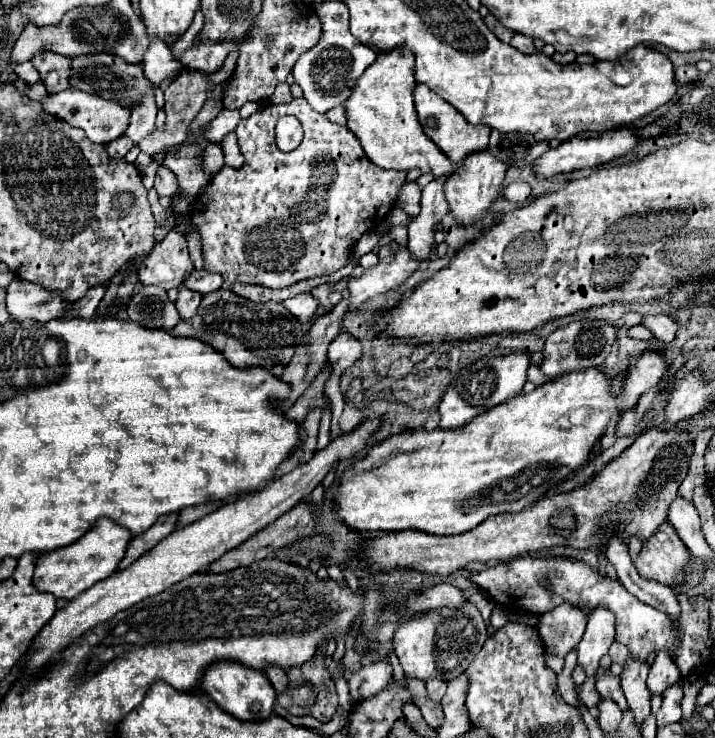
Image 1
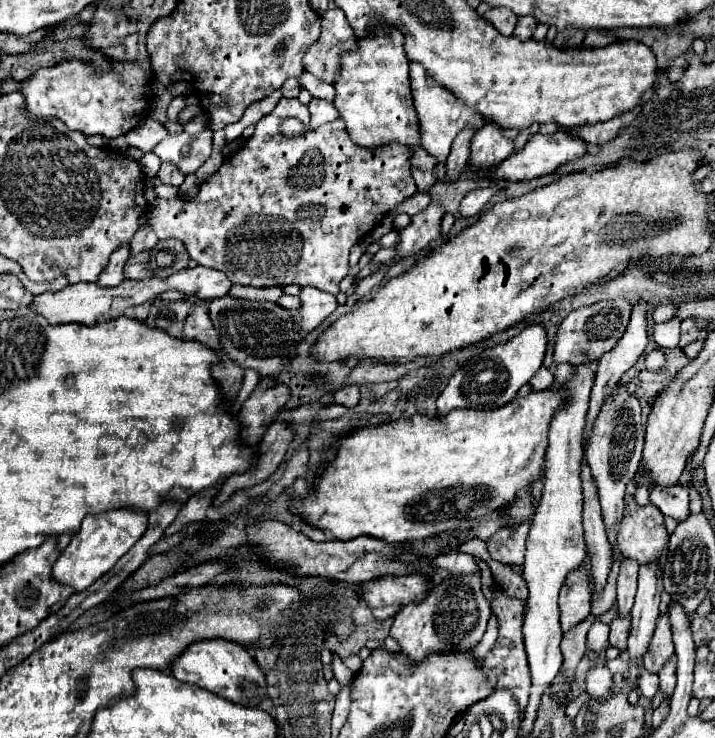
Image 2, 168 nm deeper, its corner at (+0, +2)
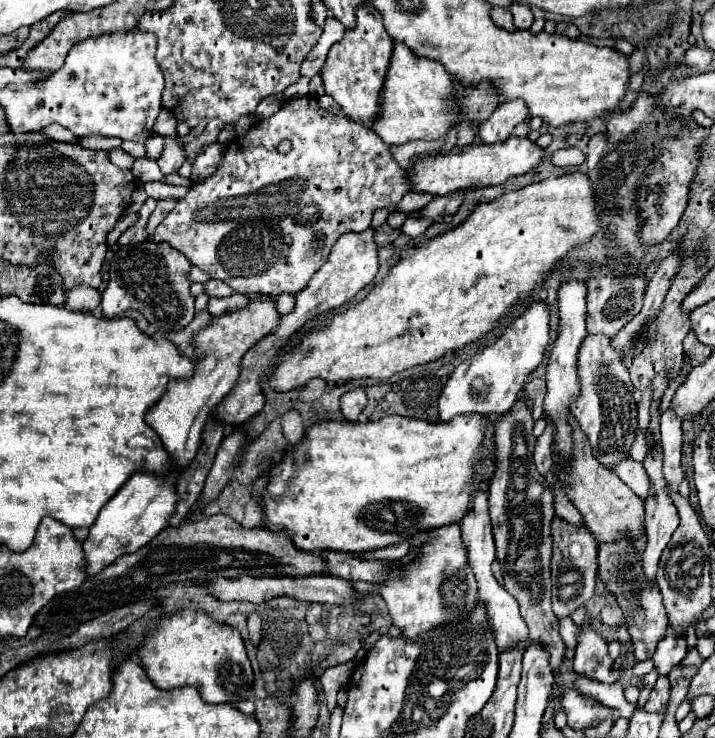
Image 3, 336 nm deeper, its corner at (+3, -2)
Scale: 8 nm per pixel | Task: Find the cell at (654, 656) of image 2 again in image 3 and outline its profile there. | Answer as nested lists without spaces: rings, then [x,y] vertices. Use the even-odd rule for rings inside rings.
[[[629,541],[619,543],[601,543],[599,545],[599,577],[607,587],[617,595],[623,615],[627,619],[629,633],[633,637],[633,655],[635,659],[651,659],[655,653],[657,643],[663,639],[667,631],[667,613],[663,609],[663,599],[657,585],[647,585],[641,569],[641,559],[635,557],[635,545]]]

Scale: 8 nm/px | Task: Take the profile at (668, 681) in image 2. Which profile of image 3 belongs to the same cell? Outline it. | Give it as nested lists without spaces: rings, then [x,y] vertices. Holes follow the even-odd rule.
[[[669,627],[665,639],[659,641],[655,655],[653,655],[655,671],[659,673],[659,677],[669,675],[671,669],[681,663],[685,653],[687,653],[687,641],[683,637],[675,637],[675,631]]]

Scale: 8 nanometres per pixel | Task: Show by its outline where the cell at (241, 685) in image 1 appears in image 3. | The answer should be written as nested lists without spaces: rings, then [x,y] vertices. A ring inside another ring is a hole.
[[[185,609],[161,619],[143,641],[137,653],[143,669],[159,689],[175,689],[191,685],[207,703],[239,705],[251,697],[253,669],[245,653],[243,639],[237,629],[221,625],[203,611]]]

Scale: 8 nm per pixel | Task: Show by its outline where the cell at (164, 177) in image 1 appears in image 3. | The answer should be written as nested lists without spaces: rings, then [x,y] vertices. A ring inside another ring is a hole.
[[[167,139],[165,143],[165,149],[157,161],[159,169],[163,175],[171,175],[175,173],[181,165],[185,163],[185,153],[183,153],[183,147],[177,143],[177,139]]]

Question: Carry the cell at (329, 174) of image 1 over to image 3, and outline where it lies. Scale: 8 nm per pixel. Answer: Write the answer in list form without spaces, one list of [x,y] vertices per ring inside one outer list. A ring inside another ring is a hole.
[[[301,97],[301,99],[293,99],[293,101],[287,101],[275,115],[271,115],[269,119],[261,119],[257,121],[247,135],[243,137],[237,137],[235,141],[229,143],[227,147],[227,153],[223,157],[223,161],[219,163],[217,171],[207,177],[205,181],[193,185],[185,197],[181,197],[175,205],[175,209],[161,221],[161,225],[155,229],[155,235],[153,235],[153,241],[155,243],[169,243],[173,245],[177,251],[181,251],[189,261],[191,265],[199,267],[201,271],[205,271],[211,279],[219,279],[219,281],[225,281],[235,293],[245,293],[245,295],[255,295],[255,293],[269,293],[269,295],[281,295],[281,293],[289,293],[289,295],[295,295],[297,291],[305,289],[309,279],[319,271],[319,267],[327,261],[329,253],[331,253],[331,247],[333,243],[343,235],[343,233],[359,233],[359,231],[365,231],[369,225],[371,225],[371,217],[377,209],[383,209],[383,207],[395,207],[403,195],[409,191],[409,177],[405,175],[405,171],[397,165],[397,161],[393,159],[391,155],[391,149],[389,145],[385,145],[385,141],[369,127],[363,127],[363,125],[357,125],[353,121],[347,121],[347,117],[343,113],[339,115],[325,115],[321,113],[317,101],[313,97]],[[281,141],[291,141],[291,151],[289,153],[279,153],[277,147]]]

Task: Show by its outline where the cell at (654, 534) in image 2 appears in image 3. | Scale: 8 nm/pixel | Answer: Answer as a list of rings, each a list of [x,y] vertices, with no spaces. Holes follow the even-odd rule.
[[[571,419],[571,423],[573,423],[573,439],[575,439],[575,449],[573,449],[575,459],[569,467],[571,489],[567,491],[567,497],[581,511],[583,523],[589,529],[589,533],[593,533],[597,543],[615,543],[621,539],[635,543],[637,539],[641,539],[645,535],[643,501],[623,481],[619,481],[619,477],[613,471],[599,465],[599,461],[591,453],[589,441],[581,433],[577,421]]]

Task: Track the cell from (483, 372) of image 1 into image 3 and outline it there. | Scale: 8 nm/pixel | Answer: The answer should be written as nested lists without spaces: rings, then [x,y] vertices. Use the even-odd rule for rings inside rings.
[[[543,301],[533,303],[511,327],[487,349],[461,363],[449,377],[439,397],[439,419],[449,421],[461,413],[503,415],[517,401],[517,393],[541,363],[549,345],[549,309]]]

